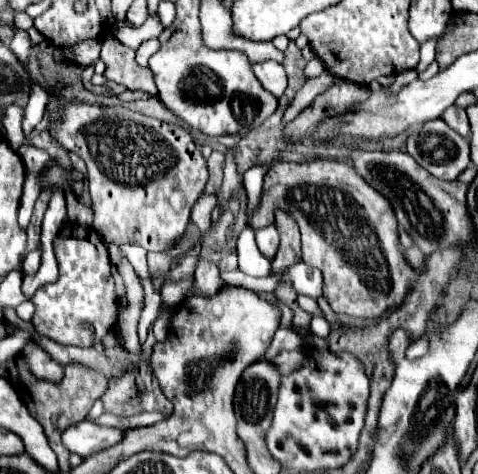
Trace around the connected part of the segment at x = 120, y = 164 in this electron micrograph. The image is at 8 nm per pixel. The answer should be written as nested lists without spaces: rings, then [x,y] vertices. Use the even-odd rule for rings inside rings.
[[[51,95],[47,111],[53,119],[51,135],[85,161],[93,199],[93,228],[102,240],[115,245],[133,243],[147,251],[171,249],[173,241],[185,233],[191,209],[209,179],[207,161],[191,135],[179,125],[145,117],[121,105],[63,105]],[[113,169],[115,179],[109,177]]]

